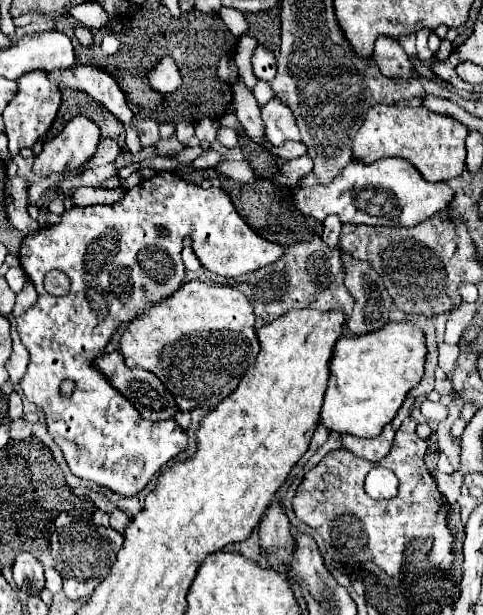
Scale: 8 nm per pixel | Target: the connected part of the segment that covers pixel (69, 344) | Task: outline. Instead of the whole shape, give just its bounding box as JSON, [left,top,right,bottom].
[17,171,283,497]

